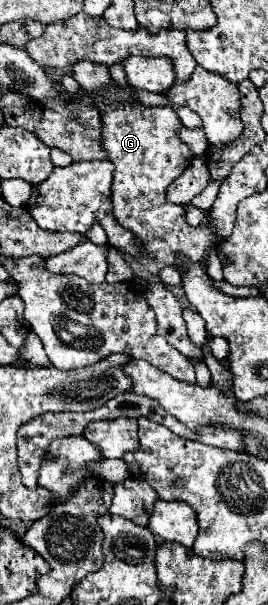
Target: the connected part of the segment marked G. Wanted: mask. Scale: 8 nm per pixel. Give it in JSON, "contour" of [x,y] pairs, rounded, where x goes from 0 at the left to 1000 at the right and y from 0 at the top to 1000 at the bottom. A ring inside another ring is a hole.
{"contour":[[[280,102],[265,126],[310,149],[325,149],[377,188],[377,241],[399,264],[429,271],[414,331],[437,367],[504,383],[541,417],[571,420],[623,440],[653,436],[653,417],[698,420],[720,433],[765,436],[772,410],[810,407],[817,390],[795,383],[787,370],[713,377],[690,364],[690,344],[631,337],[616,327],[623,307],[683,286],[720,261],[698,238],[683,238],[660,225],[683,208],[660,188],[638,179],[541,179],[511,169],[444,169],[444,162],[429,162],[399,109]],[[377,145],[399,145],[392,155]]]}

